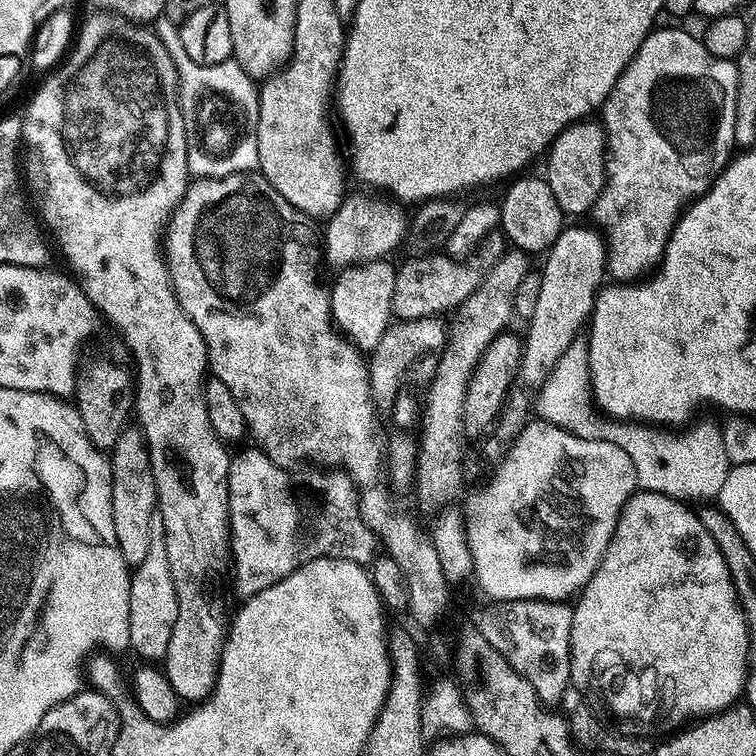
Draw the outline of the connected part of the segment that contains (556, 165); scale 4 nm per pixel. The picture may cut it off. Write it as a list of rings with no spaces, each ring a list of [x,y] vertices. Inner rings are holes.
[[[592,120],[577,121],[568,125],[549,145],[546,154],[546,173],[544,179],[553,191],[558,206],[565,215],[584,215],[591,211],[604,188],[606,179],[607,140],[603,127]]]

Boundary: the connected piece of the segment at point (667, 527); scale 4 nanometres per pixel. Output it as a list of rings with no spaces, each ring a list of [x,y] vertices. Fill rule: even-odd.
[[[643,490],[633,492],[626,506],[620,511],[618,526],[610,538],[610,546],[606,546],[606,554],[602,554],[600,565],[596,567],[594,574],[585,582],[574,600],[570,630],[571,683],[575,691],[577,688],[585,696],[581,697],[588,707],[617,732],[653,734],[652,732],[664,731],[664,734],[668,734],[689,722],[696,722],[731,708],[741,699],[744,691],[744,678],[748,675],[748,627],[744,611],[740,609],[734,582],[730,578],[730,570],[726,570],[726,562],[714,538],[710,538],[706,526],[702,526],[699,515],[688,508],[691,507],[685,501],[675,500],[672,496],[661,492]]]

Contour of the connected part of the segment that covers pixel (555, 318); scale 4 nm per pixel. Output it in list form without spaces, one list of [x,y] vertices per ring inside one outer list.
[[[565,227],[543,257],[544,268],[540,272],[542,291],[534,314],[527,321],[528,337],[522,340],[519,377],[526,380],[543,381],[549,368],[566,351],[581,333],[580,326],[589,321],[596,305],[596,294],[602,286],[600,279],[606,276],[606,245],[595,227]]]

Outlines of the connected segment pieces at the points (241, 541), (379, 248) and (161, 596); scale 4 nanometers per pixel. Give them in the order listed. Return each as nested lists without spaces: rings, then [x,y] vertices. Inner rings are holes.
[[[251,446],[245,452],[240,452],[231,457],[228,462],[228,527],[230,529],[230,552],[236,562],[236,592],[240,598],[247,598],[266,590],[266,586],[274,586],[274,582],[282,582],[294,570],[298,570],[306,562],[318,558],[346,558],[350,562],[358,562],[365,566],[371,565],[378,555],[378,539],[375,533],[366,526],[366,522],[360,516],[362,503],[361,493],[357,485],[353,483],[348,472],[339,467],[332,466],[327,470],[316,470],[320,472],[300,472],[304,470],[289,471],[287,468],[280,468],[259,447]]]
[[[345,195],[338,210],[327,217],[328,229],[322,232],[322,256],[336,267],[343,270],[350,264],[366,260],[376,260],[387,257],[407,237],[410,232],[410,220],[399,208],[399,203],[379,200],[376,196]]]
[[[156,514],[150,526],[150,547],[146,557],[132,572],[130,590],[130,644],[129,647],[148,662],[161,661],[169,646],[171,631],[177,621],[178,602],[170,575],[165,544],[165,527]]]

